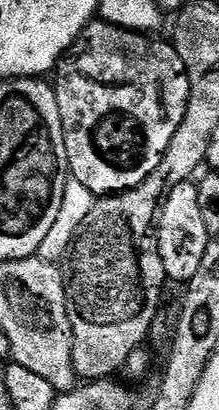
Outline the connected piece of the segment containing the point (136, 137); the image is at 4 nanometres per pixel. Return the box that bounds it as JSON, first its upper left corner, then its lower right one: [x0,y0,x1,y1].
[54,18,192,198]

